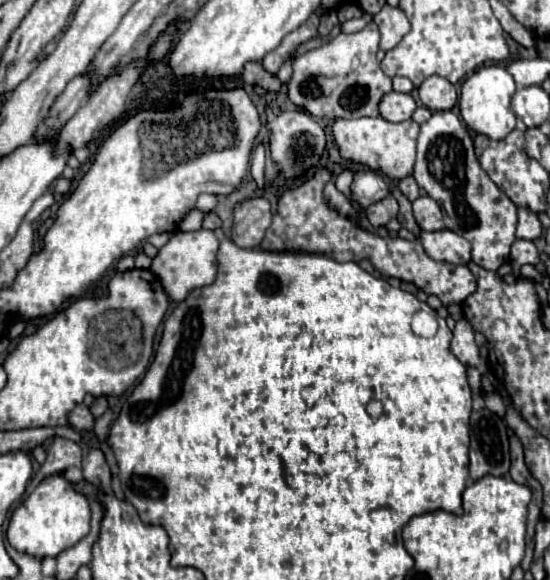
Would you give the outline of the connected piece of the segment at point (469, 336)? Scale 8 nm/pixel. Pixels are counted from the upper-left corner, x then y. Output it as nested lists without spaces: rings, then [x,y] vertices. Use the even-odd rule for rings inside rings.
[[[459,320],[453,328],[453,340],[451,340],[451,352],[461,360],[461,364],[467,368],[469,386],[473,394],[481,390],[481,374],[485,372],[485,362],[479,358],[479,350],[473,340],[473,328],[467,320]]]

